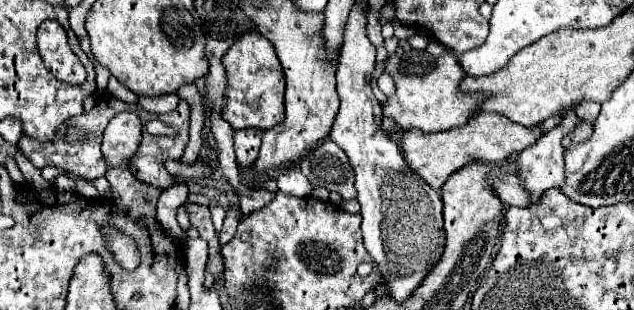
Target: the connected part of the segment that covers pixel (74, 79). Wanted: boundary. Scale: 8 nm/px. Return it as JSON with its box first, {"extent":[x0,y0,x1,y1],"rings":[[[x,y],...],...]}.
{"extent":[38,21,86,83],"rings":[[[44,21],[38,29],[38,49],[46,69],[64,83],[82,83],[86,69],[72,53],[66,31],[58,21]]]}

